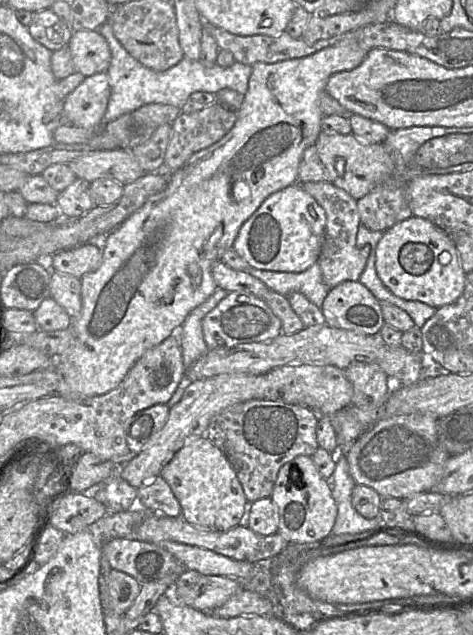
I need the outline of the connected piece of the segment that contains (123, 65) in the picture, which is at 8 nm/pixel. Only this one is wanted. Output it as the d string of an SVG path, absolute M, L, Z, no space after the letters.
M105 22L99 32L108 42L111 51L111 62L106 71L111 94L106 112L102 118L102 126L117 119L121 115L151 103L161 103L181 107L194 92L205 91L216 94L224 88L230 88L244 95L248 90L252 66L235 61L229 67L221 67L217 63L211 67L204 66L199 60L183 57L176 65L165 71L154 71L145 67L121 45L114 35L112 26Z

